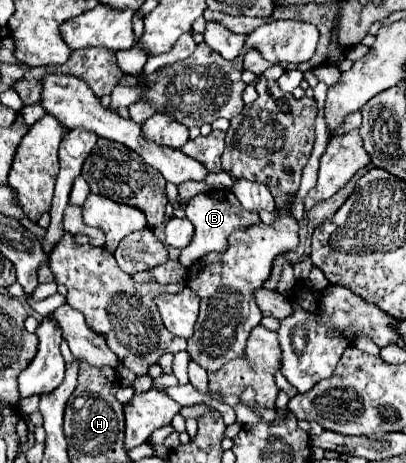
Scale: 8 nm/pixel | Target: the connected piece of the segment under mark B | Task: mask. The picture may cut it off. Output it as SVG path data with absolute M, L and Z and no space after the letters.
M216 189L210 193L200 193L196 197L192 197L186 205L186 217L192 221L194 225L194 237L190 241L188 247L182 249L180 253L180 263L190 267L194 261L206 257L208 253L224 253L228 251L228 237L232 235L232 231L236 229L248 229L252 225L260 225L260 217L254 213L246 213L242 211L242 205L238 203L238 199L234 199L232 191L226 189Z

